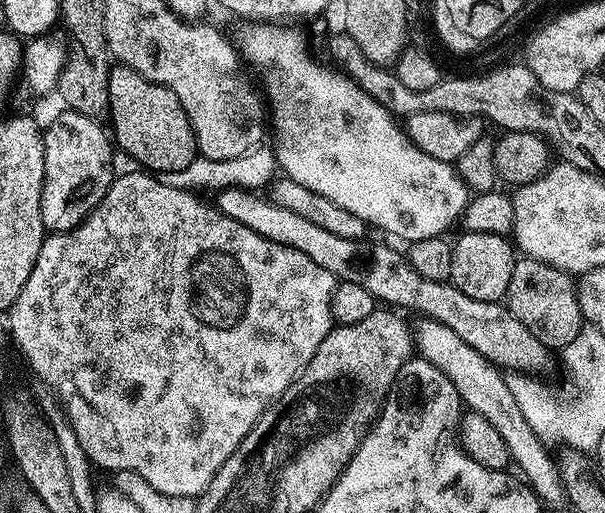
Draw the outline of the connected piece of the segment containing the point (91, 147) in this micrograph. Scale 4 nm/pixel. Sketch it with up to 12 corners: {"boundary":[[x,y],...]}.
{"boundary":[[62,111],[44,129],[41,217],[70,232],[113,184],[98,121]]}

